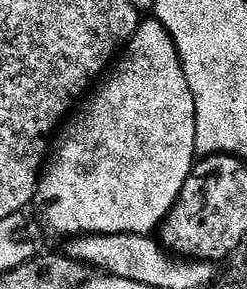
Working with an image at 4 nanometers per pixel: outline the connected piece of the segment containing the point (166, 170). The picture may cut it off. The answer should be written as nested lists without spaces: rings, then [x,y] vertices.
[[[149,17],[146,23],[145,20],[138,22],[137,32],[133,34],[132,39],[124,44],[119,58],[112,64],[111,70],[104,76],[104,79],[105,84],[101,88],[98,86],[88,96],[88,99],[90,98],[89,104],[82,109],[81,116],[69,128],[66,126],[60,132],[60,135],[62,134],[61,144],[58,147],[56,144],[55,150],[48,156],[37,180],[35,208],[37,207],[38,213],[41,214],[46,229],[54,231],[57,235],[65,235],[64,237],[76,237],[78,235],[149,235],[153,233],[153,230],[157,226],[160,228],[164,224],[165,218],[169,216],[169,210],[175,205],[187,177],[193,171],[193,164],[198,158],[197,146],[195,145],[195,101],[191,89],[187,85],[187,77],[181,68],[181,58],[177,56],[177,47],[162,23],[157,22],[156,18],[153,17]]]

